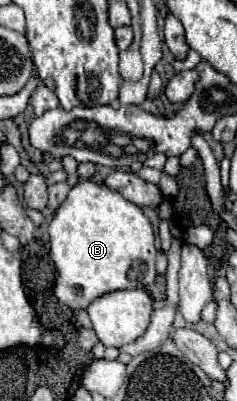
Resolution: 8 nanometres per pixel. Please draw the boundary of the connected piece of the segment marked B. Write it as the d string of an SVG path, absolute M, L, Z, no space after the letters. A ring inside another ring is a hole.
M83 180L75 184L67 196L67 200L57 208L51 224L49 224L49 256L55 264L57 278L55 278L55 296L59 302L75 310L87 310L87 306L109 292L115 290L131 290L131 288L145 288L147 284L155 282L155 234L151 222L141 212L139 206L125 200L119 192L109 190L103 184Z

